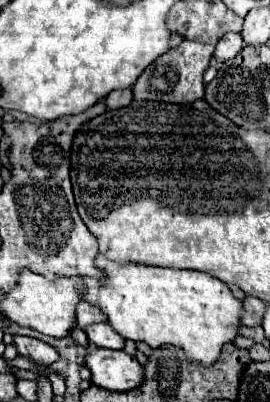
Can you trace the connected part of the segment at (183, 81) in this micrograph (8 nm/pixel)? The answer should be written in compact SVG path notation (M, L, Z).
M183 40L177 48L171 48L163 56L159 56L153 64L145 68L145 72L133 84L133 94L137 100L161 100L173 104L185 104L203 98L203 72L209 68L209 60L215 52L213 44Z

